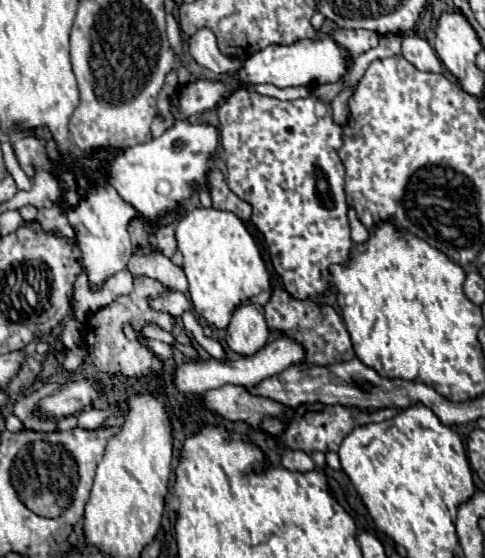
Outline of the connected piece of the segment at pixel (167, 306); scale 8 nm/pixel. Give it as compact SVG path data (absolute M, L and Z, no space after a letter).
M166 291L162 297L158 299L150 299L150 305L158 311L166 311L174 317L180 317L184 311L190 311L190 301L184 293L178 291Z

